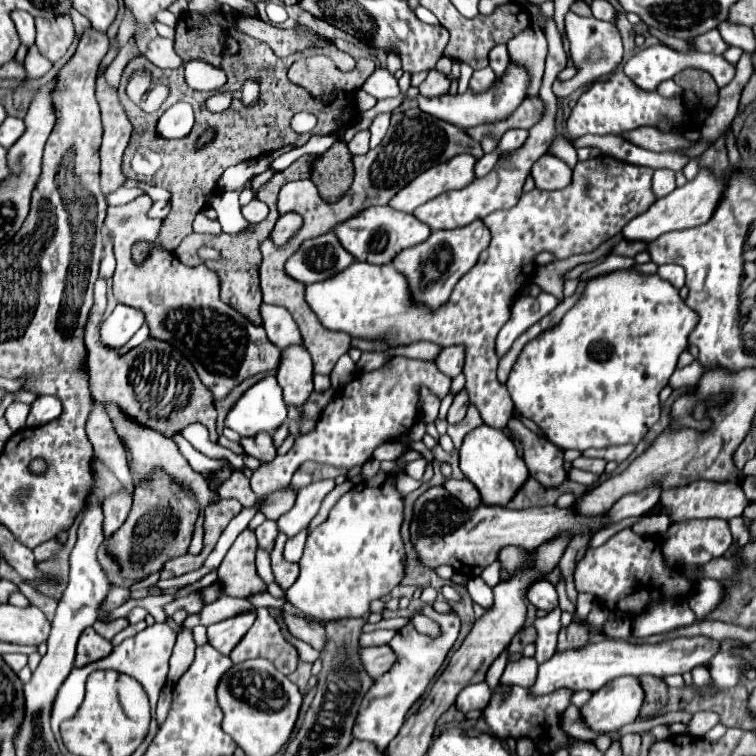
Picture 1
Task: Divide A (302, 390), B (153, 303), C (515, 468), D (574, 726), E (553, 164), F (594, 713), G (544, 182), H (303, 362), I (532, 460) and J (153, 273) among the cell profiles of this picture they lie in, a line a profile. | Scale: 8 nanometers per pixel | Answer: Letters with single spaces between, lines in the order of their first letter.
A H
B J
C
D
E G
F
I

